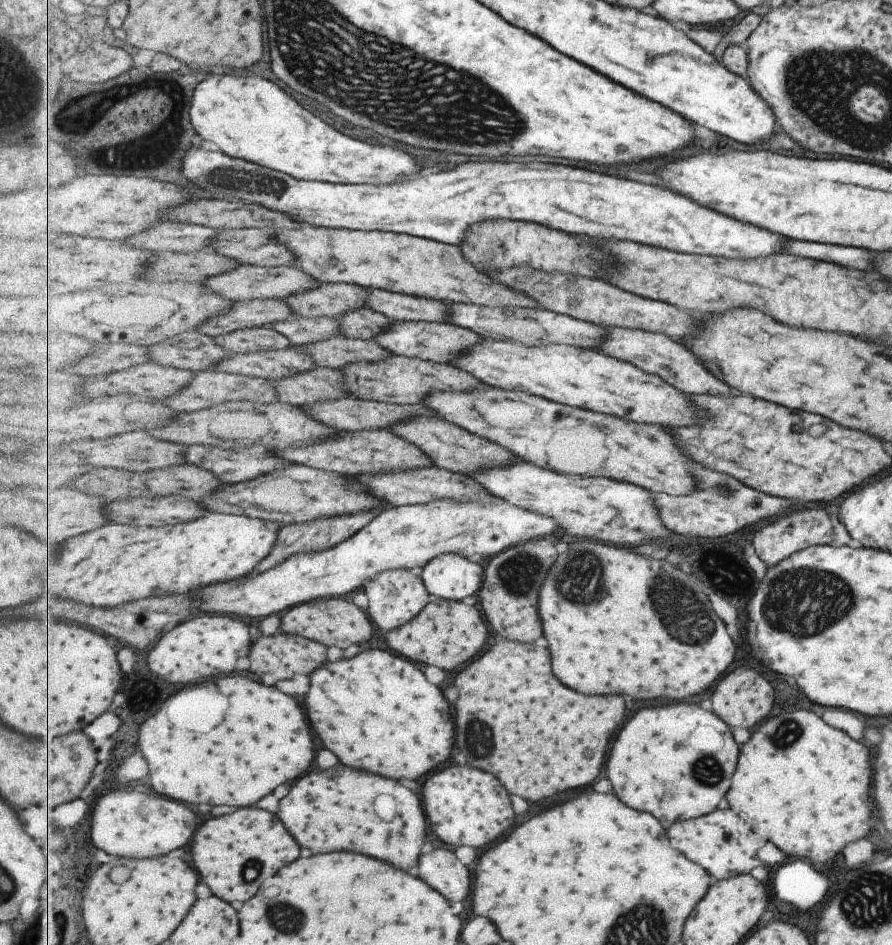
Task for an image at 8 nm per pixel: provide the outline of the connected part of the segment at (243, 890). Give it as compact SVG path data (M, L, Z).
M257 806L239 808L229 816L211 818L197 832L191 848L202 882L213 890L215 896L221 896L227 902L245 902L253 898L267 878L301 856L299 844L279 816Z

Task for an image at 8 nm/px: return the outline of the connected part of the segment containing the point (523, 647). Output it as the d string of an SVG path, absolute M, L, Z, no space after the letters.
M500 640L481 658L467 664L455 684L461 694L455 708L457 746L467 754L467 762L483 770L493 770L509 794L517 794L529 802L541 802L559 792L595 782L605 764L607 744L627 714L623 696L585 696L565 686L553 674L549 650L533 644Z

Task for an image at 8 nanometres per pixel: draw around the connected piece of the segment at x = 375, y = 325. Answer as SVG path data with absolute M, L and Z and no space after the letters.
M361 308L343 314L338 318L341 322L341 334L350 339L377 340L377 336L395 324L395 320L376 310Z

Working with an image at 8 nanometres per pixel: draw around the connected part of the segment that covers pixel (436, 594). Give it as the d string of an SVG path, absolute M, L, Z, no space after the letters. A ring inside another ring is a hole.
M443 554L425 566L421 577L434 598L460 601L480 592L483 563L471 563L461 554Z

